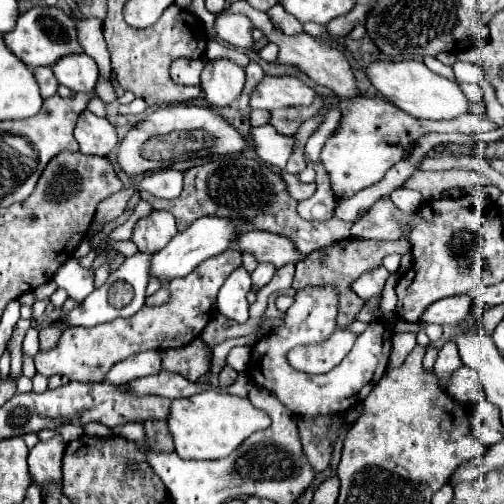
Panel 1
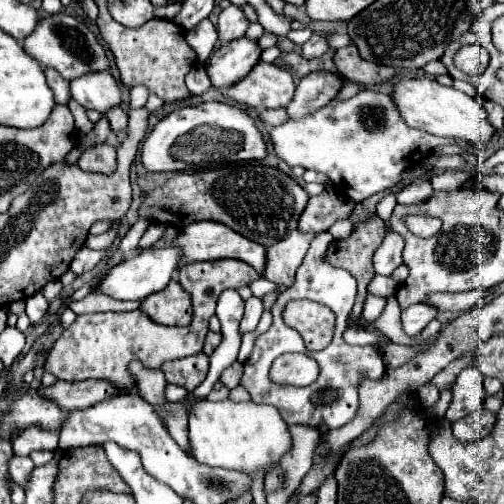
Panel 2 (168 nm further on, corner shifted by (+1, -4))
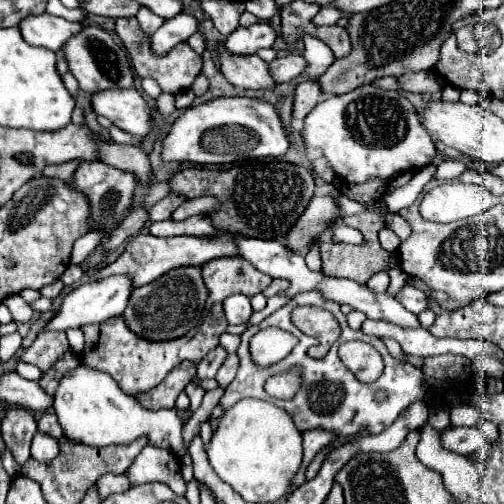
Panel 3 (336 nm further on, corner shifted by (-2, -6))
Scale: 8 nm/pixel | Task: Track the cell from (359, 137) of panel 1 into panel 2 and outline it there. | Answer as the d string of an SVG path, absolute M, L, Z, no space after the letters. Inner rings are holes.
M369 89L351 99L333 99L309 117L273 127L271 139L275 153L287 165L301 165L327 175L357 203L395 185L407 167L413 167L417 159L427 157L435 147L453 143L453 139L435 137L405 125L393 99Z

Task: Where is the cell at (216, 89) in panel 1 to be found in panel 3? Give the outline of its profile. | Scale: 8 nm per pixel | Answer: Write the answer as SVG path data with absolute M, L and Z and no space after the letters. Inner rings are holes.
M268 21L250 25L250 27L238 27L224 43L226 51L232 55L254 55L260 49L272 47L276 39L274 29L268 25Z

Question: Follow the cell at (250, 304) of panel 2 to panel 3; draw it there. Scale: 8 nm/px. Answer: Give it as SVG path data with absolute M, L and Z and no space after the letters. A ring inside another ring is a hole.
M230 353L230 355L226 357L226 361L222 363L222 367L218 369L218 375L216 375L218 385L220 385L220 387L226 387L226 385L234 379L236 373L238 373L238 355L236 355L236 353Z

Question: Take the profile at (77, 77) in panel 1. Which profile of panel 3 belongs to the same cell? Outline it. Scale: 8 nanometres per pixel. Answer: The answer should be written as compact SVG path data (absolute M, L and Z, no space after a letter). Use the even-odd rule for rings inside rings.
M134 87L96 91L90 103L96 115L108 117L116 127L134 137L144 137L150 131L150 109Z

